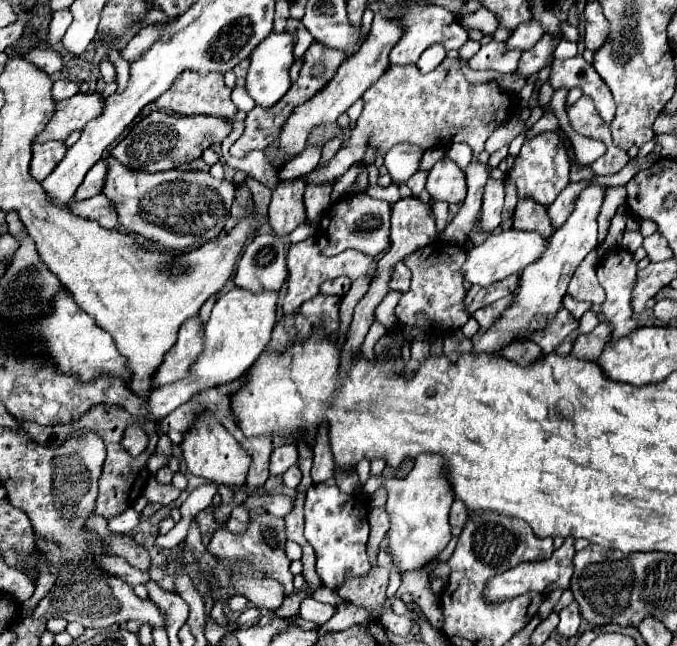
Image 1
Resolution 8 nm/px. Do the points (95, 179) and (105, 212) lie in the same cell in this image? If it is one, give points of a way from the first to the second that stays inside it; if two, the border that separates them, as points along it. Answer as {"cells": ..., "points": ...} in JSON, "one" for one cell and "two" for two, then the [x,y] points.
{"cells":"two","points":[[74,198],[76,200],[82,201],[85,199],[90,199],[91,197],[96,197],[97,195],[99,195],[99,193],[103,192]]}

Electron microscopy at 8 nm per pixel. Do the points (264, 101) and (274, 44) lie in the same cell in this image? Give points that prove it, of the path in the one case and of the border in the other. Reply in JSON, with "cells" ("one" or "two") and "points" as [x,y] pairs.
{"cells":"one","points":[[265,100]]}

